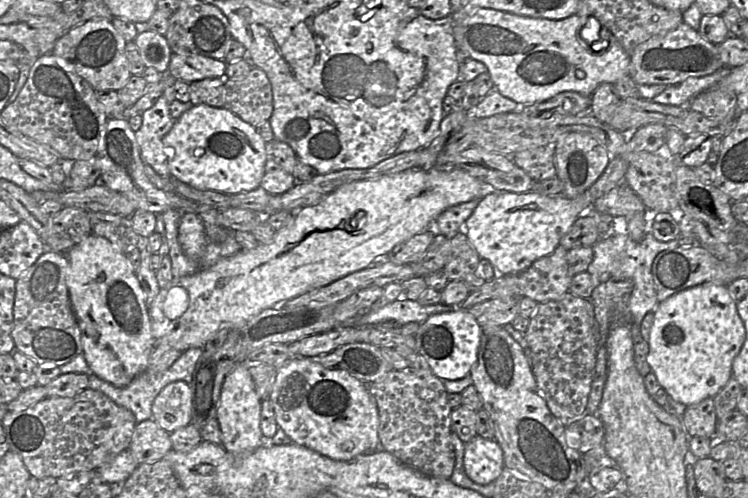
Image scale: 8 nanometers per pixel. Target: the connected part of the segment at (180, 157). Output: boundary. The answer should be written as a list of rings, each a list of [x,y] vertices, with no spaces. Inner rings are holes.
[[[192,106],[174,121],[162,143],[173,148],[171,176],[193,188],[238,194],[260,187],[268,158],[266,143],[255,127],[225,107]]]

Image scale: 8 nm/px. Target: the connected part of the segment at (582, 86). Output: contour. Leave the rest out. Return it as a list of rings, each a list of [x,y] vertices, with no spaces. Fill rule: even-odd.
[[[474,8],[453,33],[466,58],[482,62],[494,88],[520,106],[548,100],[560,92],[574,91],[591,97],[601,83],[614,84],[629,75],[630,55],[602,26],[601,41],[589,46],[580,36],[587,17],[533,18],[490,8]]]

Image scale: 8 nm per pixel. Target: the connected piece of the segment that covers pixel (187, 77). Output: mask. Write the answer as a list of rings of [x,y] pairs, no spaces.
[[[172,53],[168,74],[176,80],[191,83],[206,78],[224,78],[226,66],[227,64],[223,59]]]

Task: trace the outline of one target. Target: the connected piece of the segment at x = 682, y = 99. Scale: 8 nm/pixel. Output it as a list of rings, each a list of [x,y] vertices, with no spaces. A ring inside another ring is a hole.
[[[723,67],[713,74],[691,77],[678,84],[669,85],[652,100],[660,104],[686,105],[697,94],[716,86],[717,83],[730,73],[731,69],[730,67]]]

